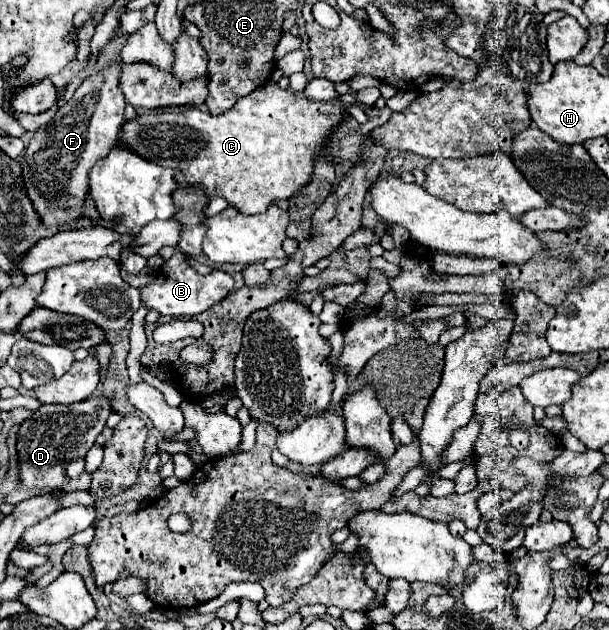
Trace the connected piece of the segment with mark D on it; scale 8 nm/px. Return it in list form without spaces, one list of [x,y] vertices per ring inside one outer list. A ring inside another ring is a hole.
[[[105,396],[83,400],[81,404],[43,404],[17,432],[19,486],[21,488],[55,488],[63,490],[69,482],[65,472],[71,460],[83,458],[93,446],[97,434],[105,428],[111,404]]]

